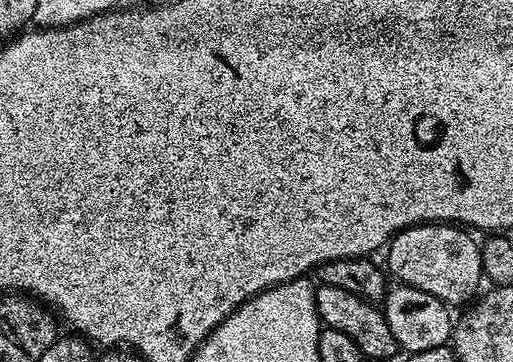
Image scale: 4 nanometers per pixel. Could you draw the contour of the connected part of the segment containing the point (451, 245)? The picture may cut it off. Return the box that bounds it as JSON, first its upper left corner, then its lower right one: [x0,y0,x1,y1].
[386,223,483,306]

